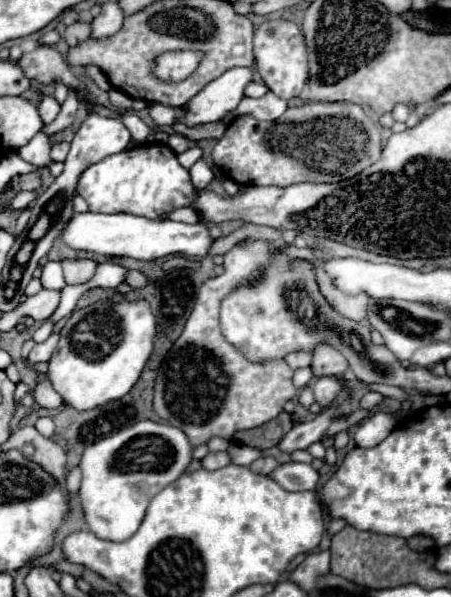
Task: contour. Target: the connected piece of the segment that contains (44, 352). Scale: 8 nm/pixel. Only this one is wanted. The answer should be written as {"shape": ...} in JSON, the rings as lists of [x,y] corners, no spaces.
{"shape":[[[51,335],[45,343],[35,345],[35,347],[31,349],[31,353],[29,353],[29,361],[31,361],[31,363],[49,361],[51,355],[53,355],[53,351],[55,351],[55,347],[57,347],[57,341],[59,341],[59,335]]]}

